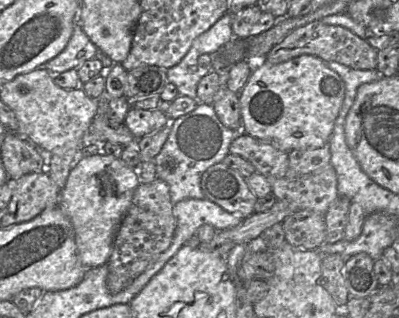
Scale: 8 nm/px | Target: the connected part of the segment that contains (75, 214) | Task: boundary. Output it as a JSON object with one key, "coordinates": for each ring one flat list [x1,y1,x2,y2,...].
{"coordinates":[[109,154,85,156,71,169,66,185,60,191,60,207,72,223,80,261,86,268,95,268,108,263,118,229,139,185,138,169]]}

